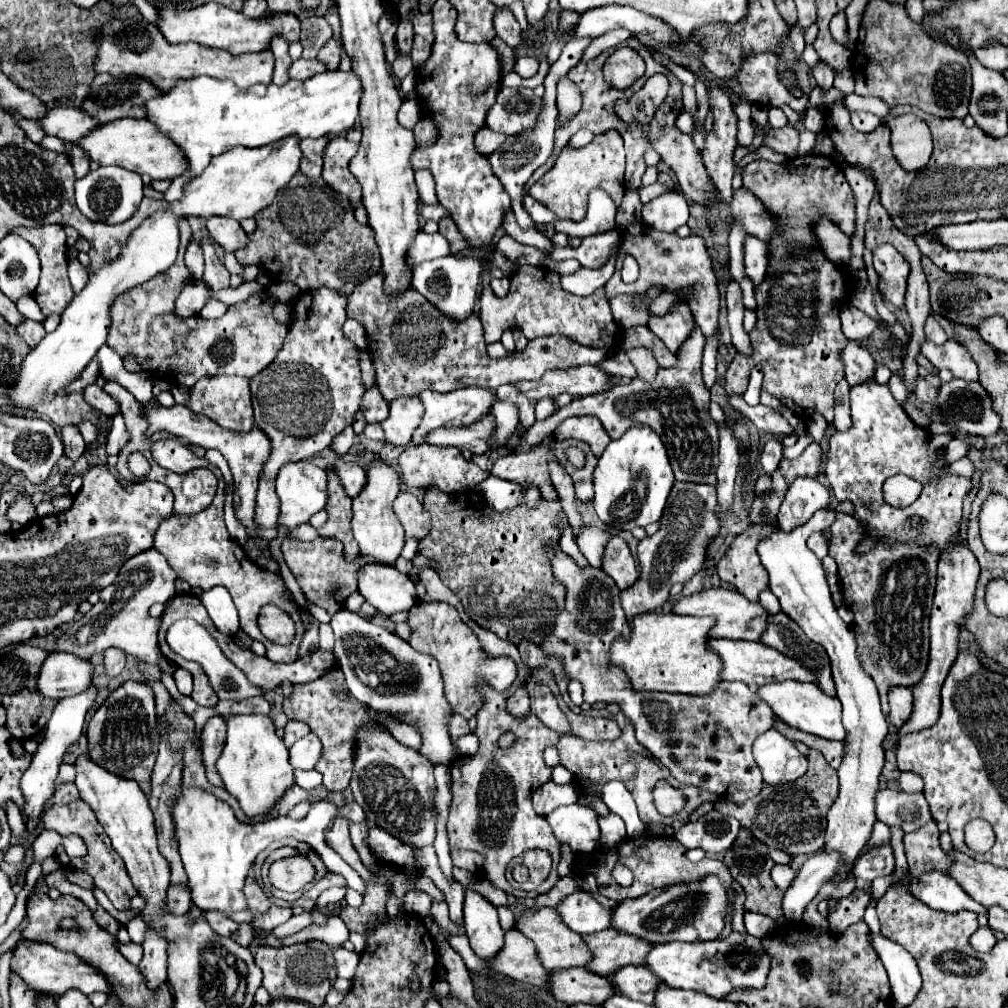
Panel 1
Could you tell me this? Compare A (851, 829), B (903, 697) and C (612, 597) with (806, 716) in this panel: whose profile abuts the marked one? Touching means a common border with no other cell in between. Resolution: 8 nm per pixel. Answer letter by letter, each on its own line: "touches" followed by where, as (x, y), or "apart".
A: touches (841, 716)
B: apart
C: touches (767, 704)

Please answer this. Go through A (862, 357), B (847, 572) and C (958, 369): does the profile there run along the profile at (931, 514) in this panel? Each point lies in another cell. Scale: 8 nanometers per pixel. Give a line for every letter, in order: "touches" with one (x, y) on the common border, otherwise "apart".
A: touches (861, 384)
B: touches (886, 542)
C: apart

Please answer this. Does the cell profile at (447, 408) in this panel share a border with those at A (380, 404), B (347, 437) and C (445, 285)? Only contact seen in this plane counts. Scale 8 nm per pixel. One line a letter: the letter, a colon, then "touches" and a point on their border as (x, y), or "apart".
A: apart
B: apart
C: apart

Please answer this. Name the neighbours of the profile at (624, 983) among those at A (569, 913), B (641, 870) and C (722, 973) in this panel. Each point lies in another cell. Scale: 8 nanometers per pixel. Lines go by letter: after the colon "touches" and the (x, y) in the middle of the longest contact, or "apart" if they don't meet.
A: apart
B: apart
C: touches (654, 973)

